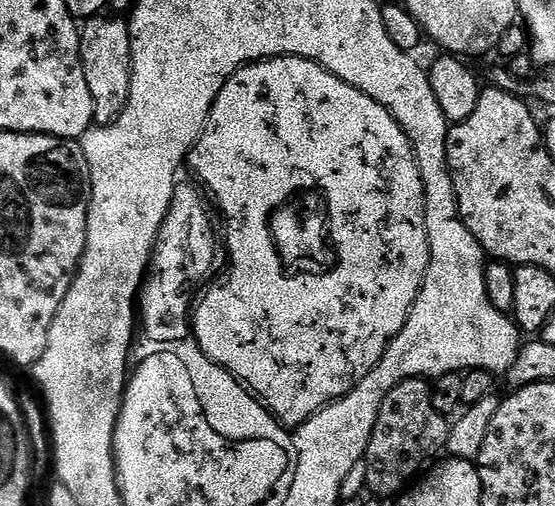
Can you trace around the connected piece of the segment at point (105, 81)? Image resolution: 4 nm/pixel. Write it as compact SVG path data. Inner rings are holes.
M121 16L90 18L80 27L83 76L93 101L93 120L98 126L110 126L127 108L133 79L133 53L128 21Z

